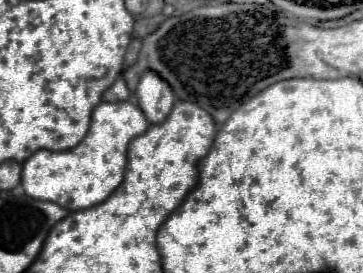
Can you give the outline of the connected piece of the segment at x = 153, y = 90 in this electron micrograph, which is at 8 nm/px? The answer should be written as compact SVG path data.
M154 72L142 74L140 84L136 88L136 96L140 110L144 112L150 124L162 124L176 104L172 88L164 80L158 80Z

